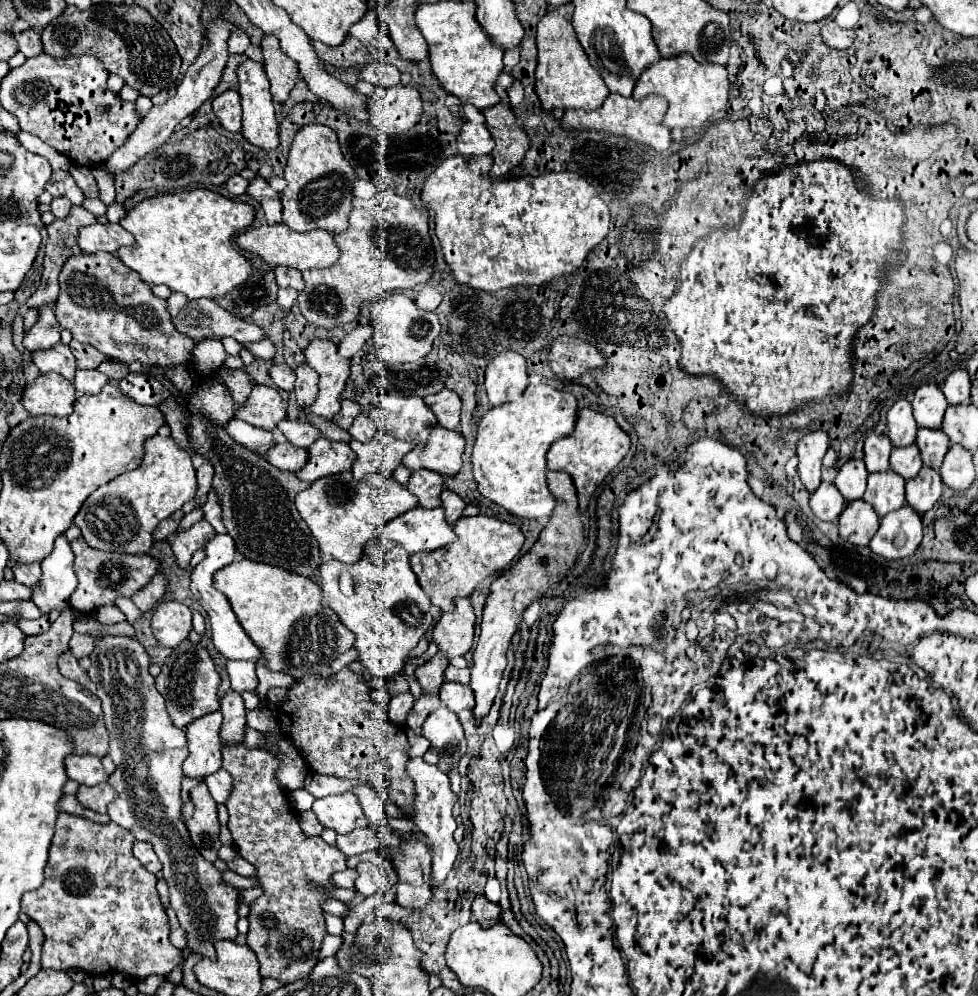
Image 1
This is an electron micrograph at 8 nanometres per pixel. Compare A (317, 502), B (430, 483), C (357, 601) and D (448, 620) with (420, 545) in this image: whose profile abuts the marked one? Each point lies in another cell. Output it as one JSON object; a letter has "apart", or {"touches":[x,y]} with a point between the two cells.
{"A":{"touches":[392,519]},"B":{"touches":[428,508]},"C":{"touches":[394,543]},"D":"apart"}

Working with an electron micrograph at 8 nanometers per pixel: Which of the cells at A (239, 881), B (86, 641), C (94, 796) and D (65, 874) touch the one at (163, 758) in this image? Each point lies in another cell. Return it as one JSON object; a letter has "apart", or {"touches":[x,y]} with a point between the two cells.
{"A":{"touches":[228,883]},"B":{"touches":[94,647]},"C":{"touches":[114,791]},"D":{"touches":[124,829]}}

